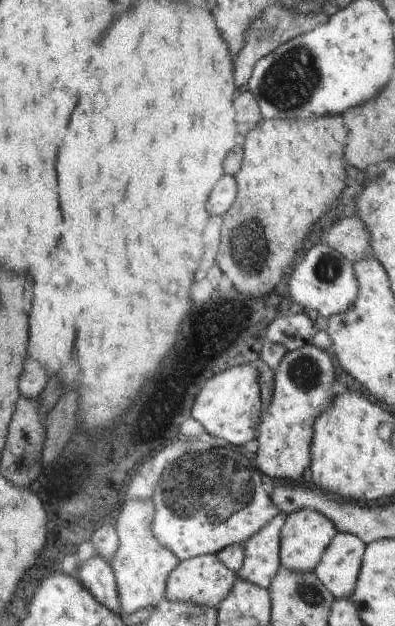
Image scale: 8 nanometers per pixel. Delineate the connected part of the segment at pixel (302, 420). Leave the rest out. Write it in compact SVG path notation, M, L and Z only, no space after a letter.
M309 343L300 349L287 351L280 362L278 371L274 375L274 389L271 404L267 412L260 416L258 434L256 435L258 451L256 452L256 465L263 474L274 478L290 478L297 480L301 478L305 468L311 462L311 443L314 433L315 419L332 404L335 394L332 391L332 384L335 376L331 357L327 352Z

